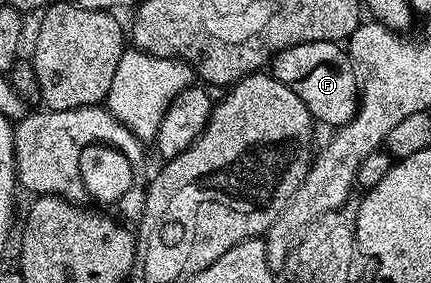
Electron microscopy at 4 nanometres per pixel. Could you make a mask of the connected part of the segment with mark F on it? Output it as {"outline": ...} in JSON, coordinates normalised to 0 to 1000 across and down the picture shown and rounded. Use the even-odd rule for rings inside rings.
{"outline":[[[738,141],[671,163],[638,194],[624,230],[624,254],[654,297],[671,304],[671,318],[680,318],[698,360],[708,360],[742,442],[770,438],[770,456],[784,459],[824,413],[833,382],[833,279],[794,152]]]}

